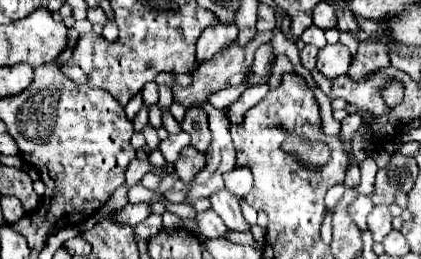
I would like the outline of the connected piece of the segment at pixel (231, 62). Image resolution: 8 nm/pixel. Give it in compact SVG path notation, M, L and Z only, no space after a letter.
M274 31L258 33L256 39L252 39L246 47L238 47L236 41L234 41L226 51L220 51L218 55L214 55L214 59L210 59L210 63L200 63L198 69L192 73L192 83L190 83L188 87L174 85L174 87L172 87L174 99L176 99L178 103L182 103L184 107L190 107L192 103L202 103L202 101L206 101L212 93L220 91L220 89L224 89L224 87L234 87L234 85L238 85L238 83L244 79L246 71L250 69L250 63L254 63L254 51L256 51L262 43L270 41L272 37L274 37Z

